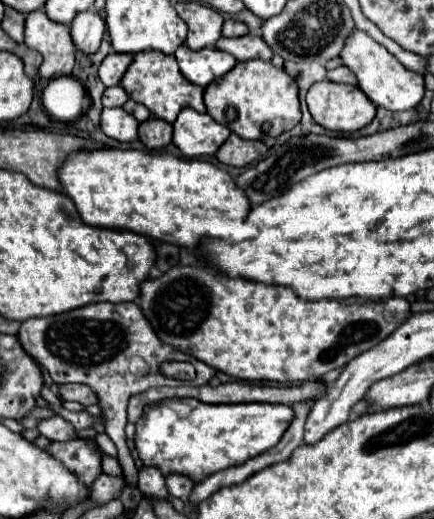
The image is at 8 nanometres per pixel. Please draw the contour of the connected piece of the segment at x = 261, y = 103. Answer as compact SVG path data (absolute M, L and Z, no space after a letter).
M263 59L237 63L223 79L215 79L215 83L205 87L203 99L207 113L243 139L267 141L293 129L301 121L299 87L295 79Z

